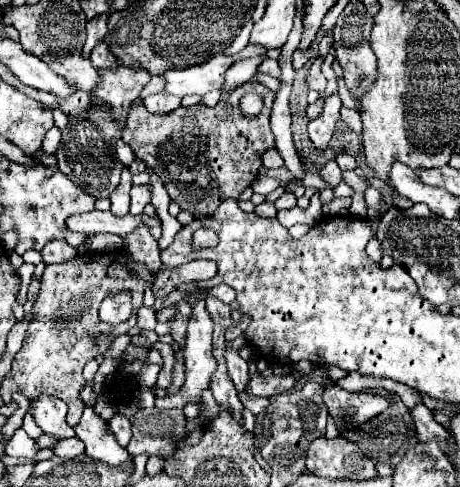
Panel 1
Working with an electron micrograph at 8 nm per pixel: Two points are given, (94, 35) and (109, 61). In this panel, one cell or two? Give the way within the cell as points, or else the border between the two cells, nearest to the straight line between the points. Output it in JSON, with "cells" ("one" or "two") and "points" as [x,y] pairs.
{"cells":"two","points":[[89,58],[92,49],[101,40],[104,39]]}

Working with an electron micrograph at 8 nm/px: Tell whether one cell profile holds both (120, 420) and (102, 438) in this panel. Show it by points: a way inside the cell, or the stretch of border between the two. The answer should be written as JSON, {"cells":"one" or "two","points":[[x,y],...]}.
{"cells":"two","points":[[107,422],[107,424],[109,425],[109,430],[111,430],[111,432],[115,435],[116,441],[118,441],[118,443],[123,448],[126,448]]}

